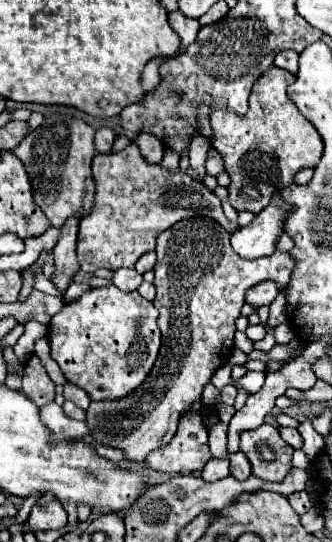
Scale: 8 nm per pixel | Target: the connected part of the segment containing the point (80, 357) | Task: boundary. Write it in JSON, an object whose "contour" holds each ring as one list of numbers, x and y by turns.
{"contour":[[109,284,103,288,93,288,85,292,81,298,63,306,61,312,53,316,49,322,49,344,51,344,51,358,59,364,65,378,83,388,91,400,121,400,129,396,137,386,143,384,147,374,151,372,159,346,161,346,161,332,157,326,157,308,153,302,141,298,137,292,123,292,117,286]]}

